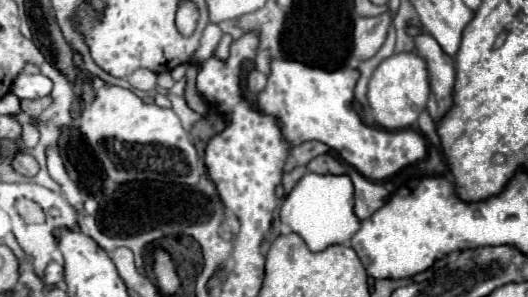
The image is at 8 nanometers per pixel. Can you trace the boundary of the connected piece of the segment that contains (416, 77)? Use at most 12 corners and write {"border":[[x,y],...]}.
{"border":[[415,52],[383,60],[367,100],[385,130],[411,128],[429,76]]}

